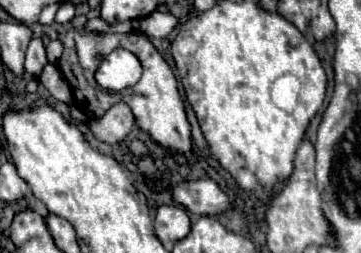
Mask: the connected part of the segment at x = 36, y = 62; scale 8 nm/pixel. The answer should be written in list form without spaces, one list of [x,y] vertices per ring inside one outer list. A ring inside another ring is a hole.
[[[33,38],[29,42],[29,48],[25,52],[25,70],[31,72],[33,76],[39,76],[41,74],[41,68],[47,64],[47,58],[45,58],[45,46],[43,46],[43,40],[41,38]]]

